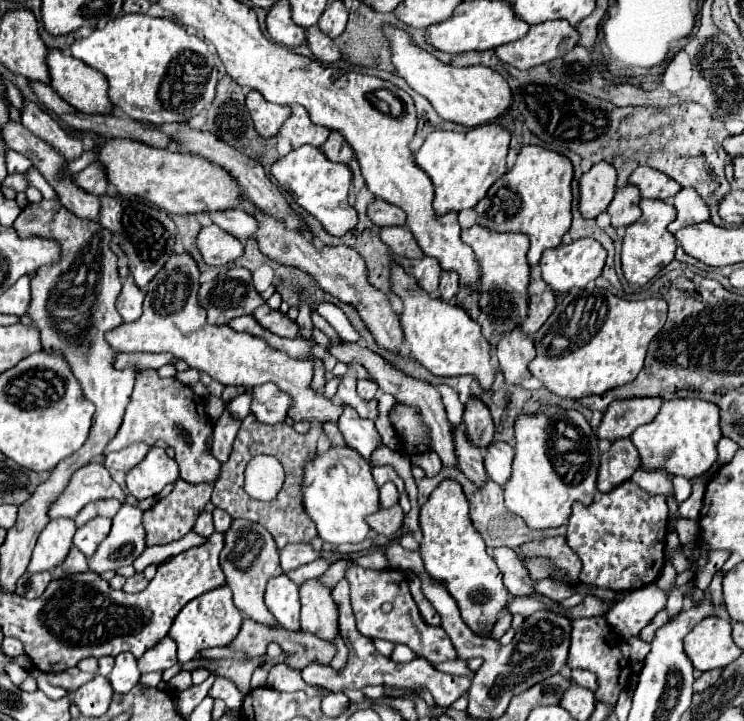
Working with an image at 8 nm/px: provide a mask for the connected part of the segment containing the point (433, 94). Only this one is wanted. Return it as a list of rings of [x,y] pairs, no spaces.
[[[392,23],[382,25],[382,33],[384,33],[386,41],[390,43],[392,65],[396,69],[396,73],[402,79],[406,79],[406,83],[416,93],[426,97],[442,119],[454,121],[454,123],[460,123],[466,127],[476,127],[476,125],[496,119],[510,107],[510,103],[512,103],[510,87],[504,81],[504,77],[500,73],[496,73],[494,69],[482,67],[482,65],[472,65],[472,67],[446,65],[440,59],[436,59],[430,51],[418,47],[412,41],[410,33],[394,27]]]

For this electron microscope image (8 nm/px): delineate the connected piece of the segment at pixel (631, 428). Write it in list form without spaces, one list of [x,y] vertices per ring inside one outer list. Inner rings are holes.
[[[632,397],[614,401],[608,405],[596,435],[610,441],[630,437],[640,425],[646,425],[646,421],[652,421],[658,415],[662,401],[662,397]]]

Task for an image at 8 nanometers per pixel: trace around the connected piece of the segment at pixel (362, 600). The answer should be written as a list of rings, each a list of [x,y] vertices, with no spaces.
[[[352,565],[346,571],[346,579],[350,581],[352,589],[352,609],[356,615],[356,627],[364,637],[380,637],[392,643],[406,643],[418,657],[428,659],[432,665],[458,659],[456,649],[444,629],[432,627],[422,619],[410,595],[408,577],[402,571],[388,569],[384,573],[378,573],[360,565]]]

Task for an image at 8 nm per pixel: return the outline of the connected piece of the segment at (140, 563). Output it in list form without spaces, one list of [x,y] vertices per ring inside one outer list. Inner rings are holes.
[[[190,531],[186,537],[182,537],[174,543],[166,543],[166,545],[158,545],[158,547],[146,547],[146,551],[134,561],[134,567],[136,567],[138,573],[142,573],[146,565],[150,565],[150,563],[158,565],[158,563],[170,559],[172,555],[182,553],[182,551],[186,551],[190,547],[196,547],[196,545],[202,545],[202,543],[204,543],[204,539],[200,535],[196,535],[194,531]]]

